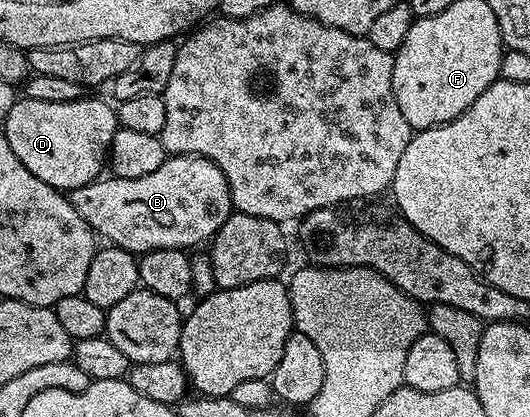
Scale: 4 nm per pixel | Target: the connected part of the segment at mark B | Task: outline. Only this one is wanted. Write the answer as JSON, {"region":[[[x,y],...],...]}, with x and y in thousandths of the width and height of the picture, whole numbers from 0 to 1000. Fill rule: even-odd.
{"region":[[[319,374],[287,417],[268,427],[225,429],[202,422],[175,432],[168,441],[136,453],[130,480],[147,504],[149,518],[196,571],[208,588],[236,597],[253,609],[272,609],[285,597],[362,597],[379,580],[400,573],[421,532],[440,506],[440,477],[434,475],[434,448],[421,424],[421,412],[406,388],[381,374]]]}

